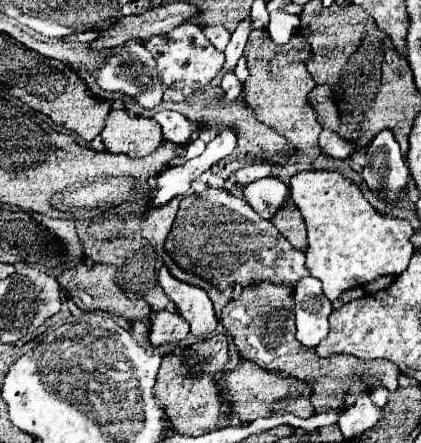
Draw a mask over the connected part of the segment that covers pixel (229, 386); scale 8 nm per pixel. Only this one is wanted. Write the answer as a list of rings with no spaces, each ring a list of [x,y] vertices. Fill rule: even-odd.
[[[242,359],[236,369],[226,371],[222,381],[222,395],[228,405],[232,405],[232,413],[238,415],[240,423],[250,423],[258,417],[272,417],[272,415],[286,415],[292,413],[296,417],[310,417],[314,415],[312,393],[314,387],[302,379],[292,379],[292,375],[284,377],[278,371],[268,371],[256,365],[254,361]]]

